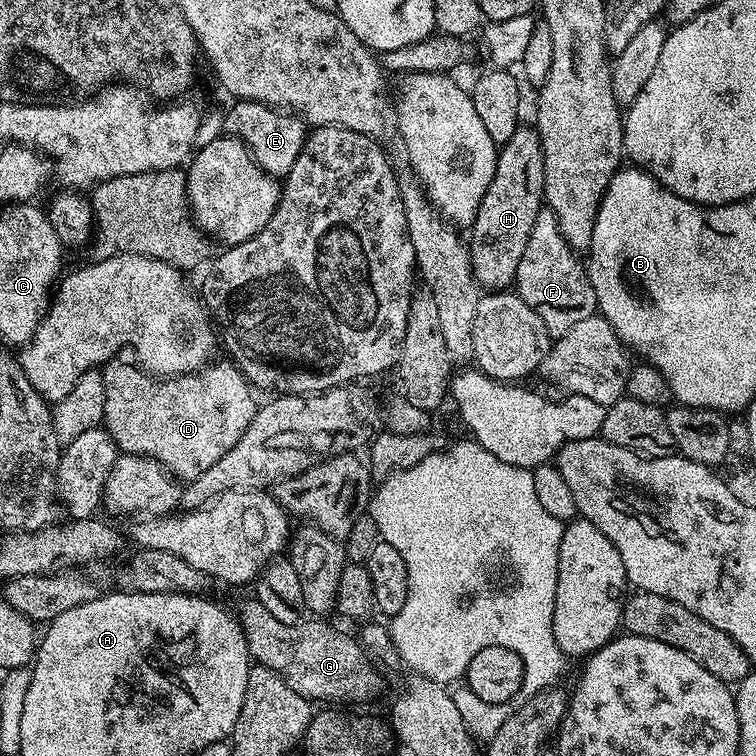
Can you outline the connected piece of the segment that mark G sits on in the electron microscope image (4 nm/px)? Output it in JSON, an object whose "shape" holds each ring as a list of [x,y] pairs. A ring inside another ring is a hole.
{"shape":[[[255,598],[244,600],[238,608],[238,619],[248,647],[249,657],[255,663],[274,670],[284,679],[286,686],[298,694],[302,694],[308,701],[316,700],[372,700],[380,692],[380,676],[372,669],[373,661],[366,655],[363,647],[355,639],[335,632],[328,624],[323,624],[320,618],[303,618],[294,625],[278,622],[270,614],[262,602]]]}

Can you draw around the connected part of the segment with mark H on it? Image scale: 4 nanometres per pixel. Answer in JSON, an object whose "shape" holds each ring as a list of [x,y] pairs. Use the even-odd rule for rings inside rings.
{"shape":[[[516,127],[507,143],[501,145],[494,176],[468,230],[471,270],[477,284],[487,291],[505,291],[515,283],[531,227],[543,205],[545,170],[540,135],[535,127],[524,127]]]}

